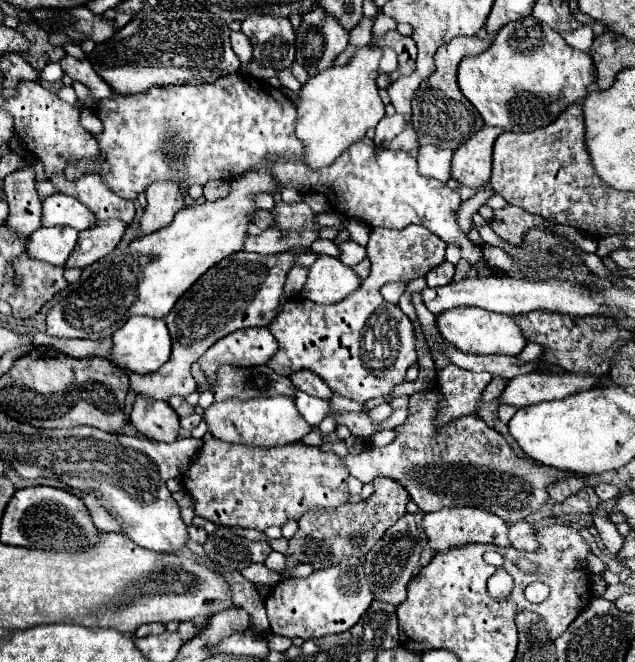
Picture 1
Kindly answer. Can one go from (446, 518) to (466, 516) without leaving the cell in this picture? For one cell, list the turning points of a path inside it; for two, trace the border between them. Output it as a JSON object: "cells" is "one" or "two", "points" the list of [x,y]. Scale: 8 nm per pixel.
{"cells":"one","points":[[456,512]]}

